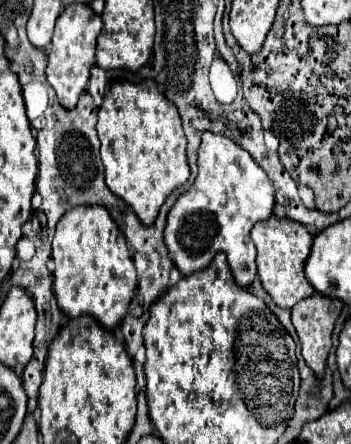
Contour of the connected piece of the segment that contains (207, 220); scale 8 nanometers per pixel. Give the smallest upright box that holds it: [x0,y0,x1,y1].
[165,133,273,287]

